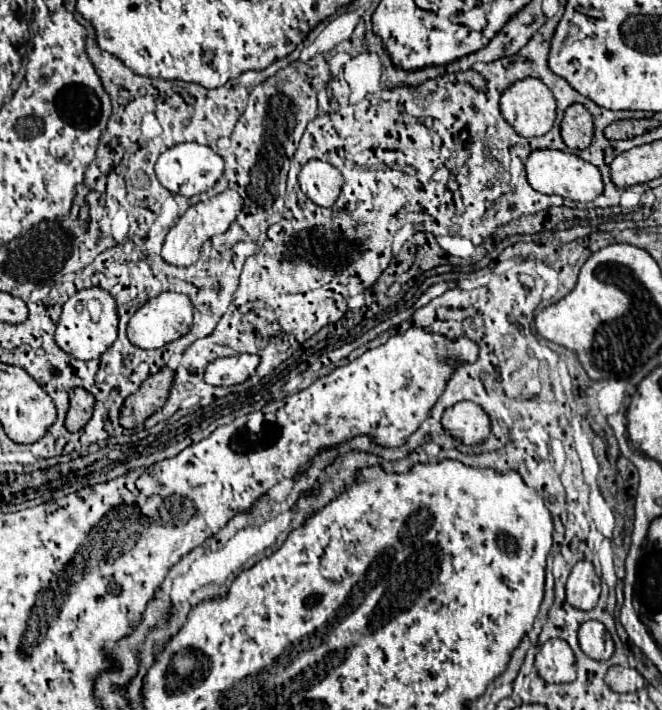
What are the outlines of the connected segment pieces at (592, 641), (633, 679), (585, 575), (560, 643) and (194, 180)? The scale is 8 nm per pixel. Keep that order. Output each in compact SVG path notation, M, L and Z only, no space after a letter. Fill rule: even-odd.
M584 622L578 630L578 642L582 652L592 660L610 660L614 654L614 642L602 622Z
M612 666L606 674L606 684L614 690L614 692L636 692L640 688L646 686L646 680L642 678L642 674L636 668L630 666Z
M578 562L566 582L566 602L578 610L592 610L600 598L600 578L592 562Z
M552 638L536 654L536 670L546 682L574 682L576 658L572 648L562 638Z
M198 142L178 144L178 146L168 148L164 154L160 154L156 162L156 176L160 184L168 188L170 192L192 198L202 192L208 192L224 176L224 160L210 146L202 146Z

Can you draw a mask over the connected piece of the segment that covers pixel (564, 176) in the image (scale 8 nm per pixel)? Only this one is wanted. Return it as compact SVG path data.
M538 148L532 150L528 160L526 160L526 172L528 172L528 182L534 190L542 194L558 194L570 200L580 200L580 202L590 202L602 192L602 178L600 172L594 164L582 160L576 154L562 152L562 150L552 150L552 148Z

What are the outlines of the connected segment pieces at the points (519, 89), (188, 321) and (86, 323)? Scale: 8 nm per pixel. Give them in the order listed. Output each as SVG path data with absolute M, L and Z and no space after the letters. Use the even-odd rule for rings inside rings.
M522 78L500 96L500 112L520 136L546 134L556 118L556 100L538 78Z
M162 292L156 298L148 300L128 322L128 338L140 348L162 348L164 344L178 340L192 328L192 302L186 294Z
M92 286L92 288L80 290L68 298L68 302L62 308L60 320L56 324L54 340L64 352L74 356L76 360L92 360L92 358L98 358L100 354L104 354L112 346L116 336L118 336L116 300L108 290L104 290L100 286Z

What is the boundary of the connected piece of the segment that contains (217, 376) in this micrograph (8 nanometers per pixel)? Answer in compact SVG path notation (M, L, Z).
M238 354L232 358L218 358L206 366L204 382L210 386L232 386L246 382L258 366L258 356Z

